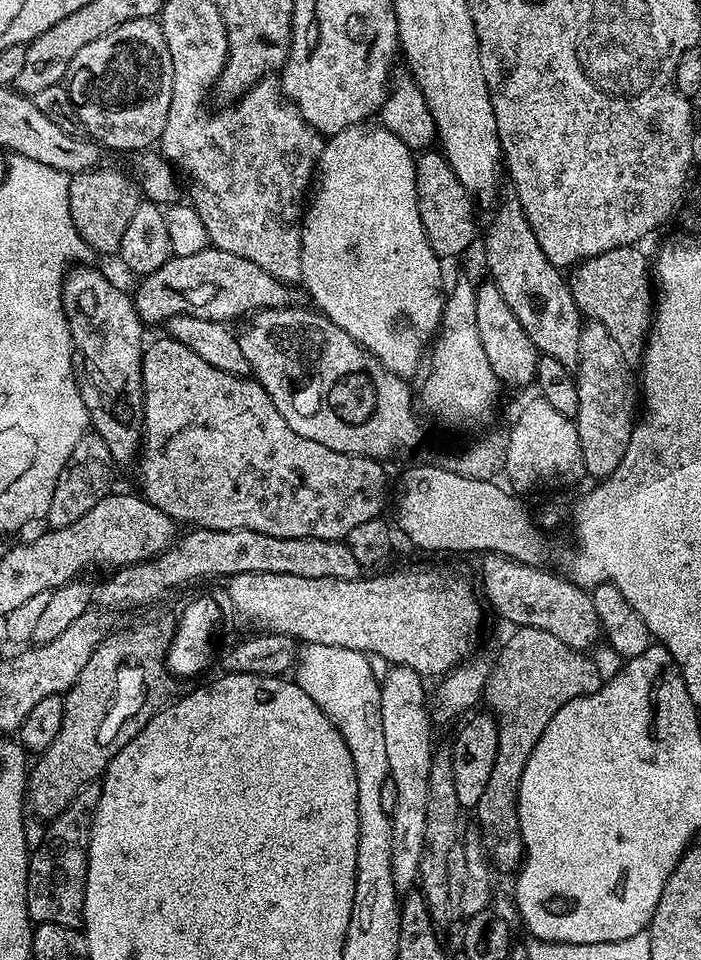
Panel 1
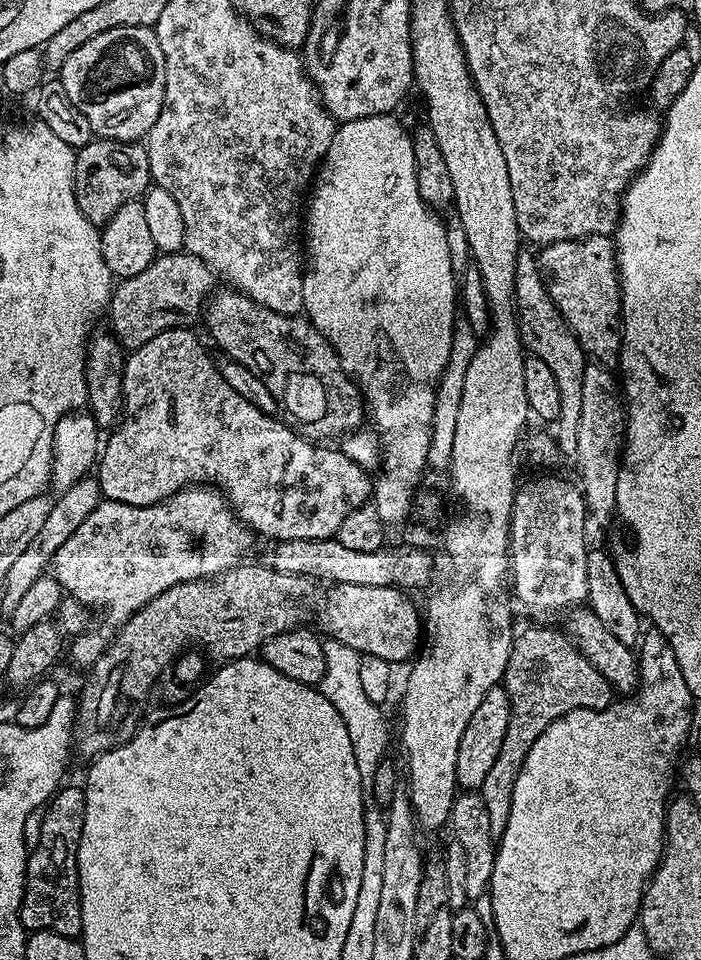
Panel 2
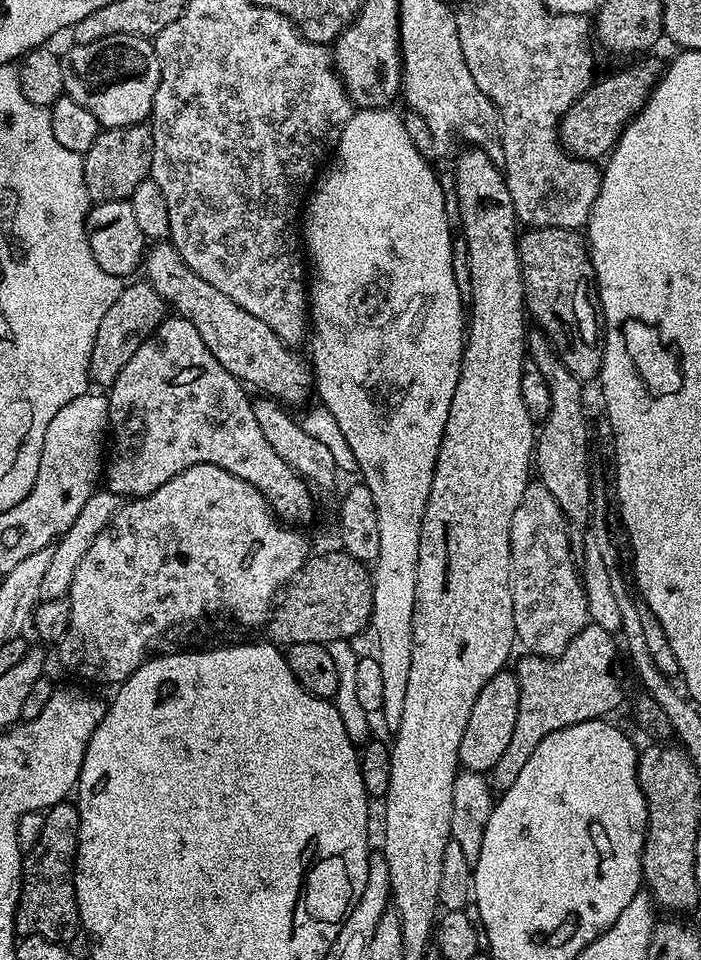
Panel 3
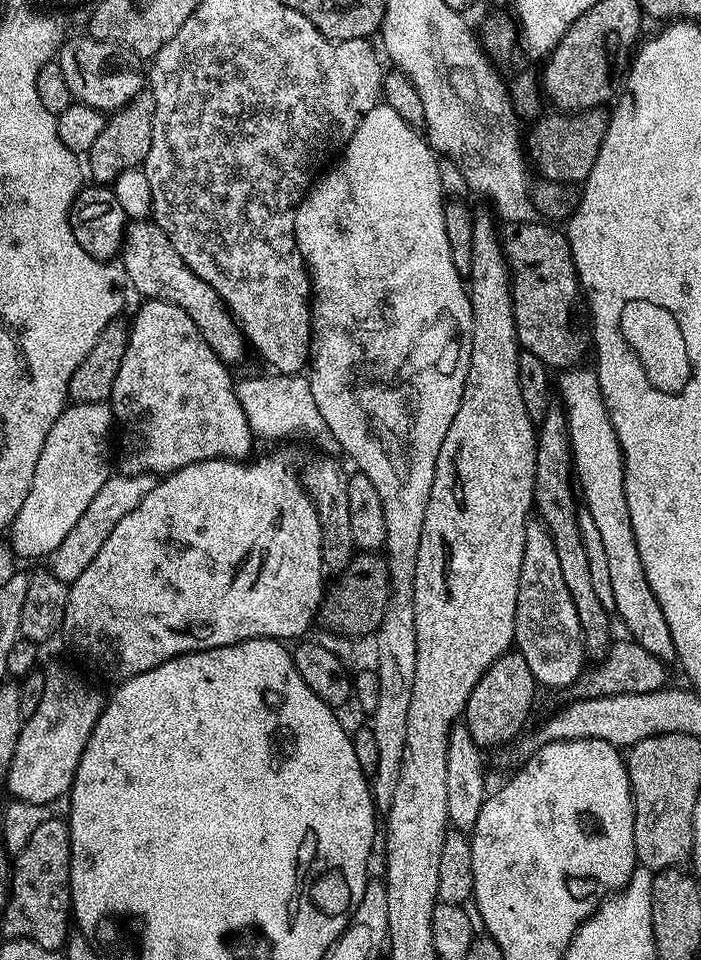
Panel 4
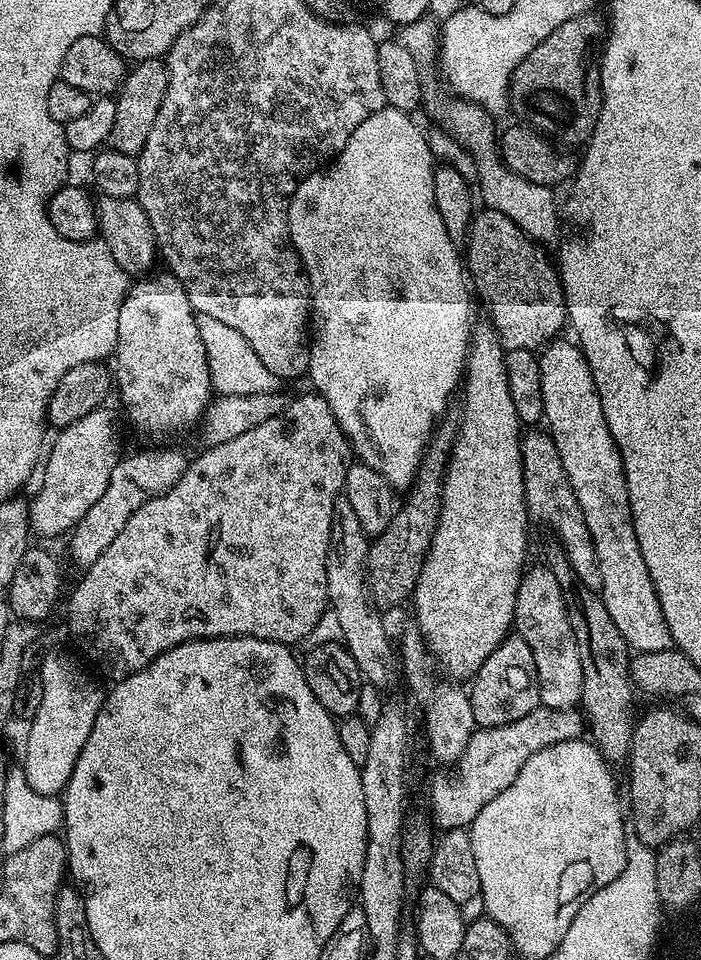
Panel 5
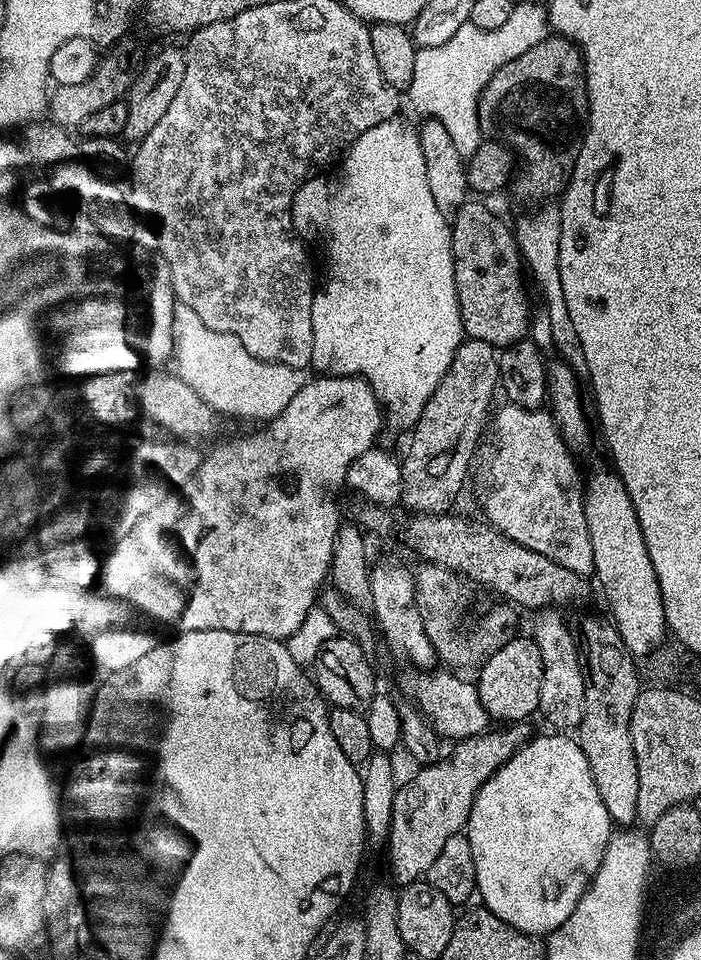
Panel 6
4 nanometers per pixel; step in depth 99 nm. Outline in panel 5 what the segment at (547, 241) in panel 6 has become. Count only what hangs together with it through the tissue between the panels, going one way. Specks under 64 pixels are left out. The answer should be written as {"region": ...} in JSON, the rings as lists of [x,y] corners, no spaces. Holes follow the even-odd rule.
{"region":[[[456,102],[460,104],[440,104],[436,108],[436,116],[444,124],[449,124],[451,135],[474,158],[478,185],[478,196],[483,207],[498,210],[498,214],[506,214],[514,226],[518,226],[531,240],[545,242],[556,236],[556,227],[561,227],[562,220],[558,215],[558,200],[552,197],[553,189],[546,184],[535,184],[518,174],[514,174],[500,159],[498,147],[498,128],[492,121],[493,113],[482,104]]]}

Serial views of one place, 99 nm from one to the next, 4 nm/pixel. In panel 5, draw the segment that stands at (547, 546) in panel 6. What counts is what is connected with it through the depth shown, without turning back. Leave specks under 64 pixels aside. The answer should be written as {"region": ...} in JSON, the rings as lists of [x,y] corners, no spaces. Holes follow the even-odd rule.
{"region":[[[532,430],[523,437],[522,458],[524,459],[524,501],[528,507],[528,515],[533,521],[545,524],[553,532],[555,539],[564,547],[570,558],[570,566],[574,566],[574,574],[582,578],[582,582],[590,590],[602,590],[602,570],[598,567],[598,550],[594,550],[594,538],[590,538],[590,530],[586,530],[586,522],[582,518],[582,510],[578,506],[578,498],[574,498],[574,490],[570,486],[570,478],[562,468],[562,458],[554,446],[551,435],[547,431]]]}

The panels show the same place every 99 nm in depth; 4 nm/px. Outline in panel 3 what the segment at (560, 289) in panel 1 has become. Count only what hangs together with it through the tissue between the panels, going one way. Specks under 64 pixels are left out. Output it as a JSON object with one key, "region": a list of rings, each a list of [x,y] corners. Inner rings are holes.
{"region":[[[533,330],[527,333],[526,352],[536,363],[538,370],[542,370],[546,386],[550,386],[550,414],[546,414],[536,438],[534,472],[561,506],[568,523],[572,551],[580,554],[584,551],[584,537],[589,535],[588,526],[590,527],[590,521],[593,519],[594,489],[592,464],[588,461],[588,416],[584,413],[585,385],[566,368],[543,332]]]}

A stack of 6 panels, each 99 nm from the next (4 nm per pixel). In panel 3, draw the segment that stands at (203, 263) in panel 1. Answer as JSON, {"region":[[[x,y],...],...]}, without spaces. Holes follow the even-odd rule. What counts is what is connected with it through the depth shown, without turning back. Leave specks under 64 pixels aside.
{"region":[[[141,280],[130,286],[125,285],[114,303],[102,318],[98,326],[98,334],[94,338],[94,350],[90,350],[90,366],[88,378],[93,385],[107,390],[122,374],[122,366],[130,362],[134,350],[146,342],[146,338],[166,319],[164,299],[153,290],[151,284]]]}

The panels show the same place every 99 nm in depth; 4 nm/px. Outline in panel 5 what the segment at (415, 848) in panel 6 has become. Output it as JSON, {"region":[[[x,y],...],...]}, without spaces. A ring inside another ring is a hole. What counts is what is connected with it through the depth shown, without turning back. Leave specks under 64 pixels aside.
{"region":[[[543,706],[532,710],[524,718],[493,728],[477,727],[466,745],[465,753],[457,761],[449,776],[436,776],[428,788],[428,808],[432,811],[431,823],[437,829],[468,828],[478,818],[482,806],[490,798],[498,798],[514,778],[518,770],[538,750],[546,750],[558,742],[578,740],[585,735],[586,717],[575,707],[550,709]]]}

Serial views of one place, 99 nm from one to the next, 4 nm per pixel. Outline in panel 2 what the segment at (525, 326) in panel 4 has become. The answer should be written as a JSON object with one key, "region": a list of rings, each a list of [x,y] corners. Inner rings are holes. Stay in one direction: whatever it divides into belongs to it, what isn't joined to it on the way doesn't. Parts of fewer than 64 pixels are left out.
{"region":[[[586,236],[582,240],[545,244],[539,249],[538,259],[546,290],[585,353],[601,365],[615,365],[620,354],[622,321],[620,274],[613,241],[608,236]]]}

